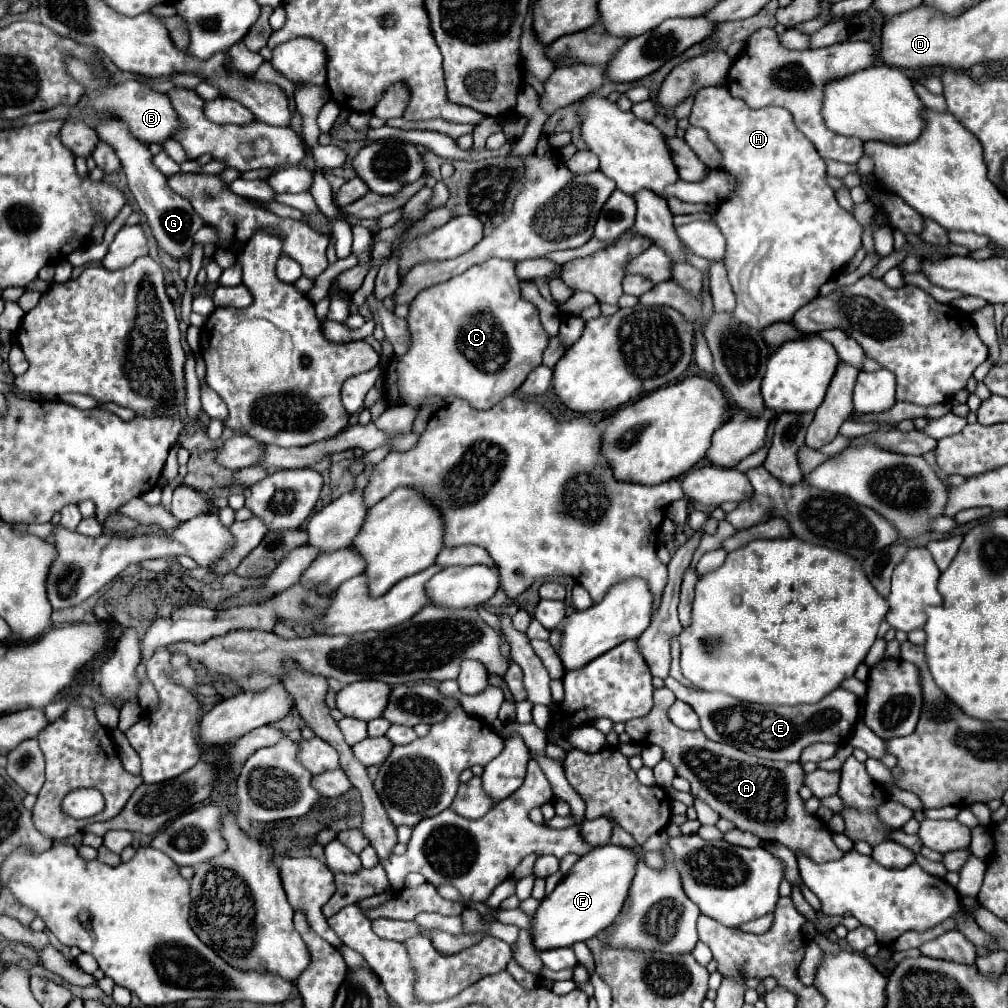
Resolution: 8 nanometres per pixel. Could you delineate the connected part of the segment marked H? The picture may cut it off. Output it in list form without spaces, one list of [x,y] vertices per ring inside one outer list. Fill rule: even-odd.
[[[704,87],[696,93],[696,101],[694,101],[694,107],[692,107],[692,113],[690,113],[690,125],[696,125],[696,127],[702,127],[702,129],[708,131],[710,139],[718,145],[718,149],[724,155],[722,169],[732,173],[738,179],[736,193],[732,193],[732,197],[728,197],[728,201],[722,201],[720,207],[718,207],[718,213],[716,213],[716,225],[722,231],[722,235],[726,237],[726,243],[728,243],[728,247],[726,247],[726,269],[728,269],[730,285],[736,293],[736,309],[730,313],[732,319],[738,321],[738,323],[744,323],[752,329],[764,329],[764,327],[768,327],[772,323],[778,323],[778,321],[790,321],[794,317],[796,309],[800,309],[802,305],[812,301],[818,295],[818,289],[828,279],[832,279],[850,259],[854,259],[856,251],[862,247],[862,225],[854,219],[852,213],[844,211],[838,205],[838,201],[834,197],[834,191],[830,189],[830,185],[826,181],[826,161],[820,157],[820,153],[812,145],[812,141],[808,141],[808,137],[804,137],[804,133],[800,133],[800,129],[794,123],[794,117],[784,107],[750,109],[744,101],[740,101],[736,97],[730,97],[726,87]]]

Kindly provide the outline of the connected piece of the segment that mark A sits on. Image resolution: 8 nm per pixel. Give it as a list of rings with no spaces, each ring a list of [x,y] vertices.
[[[666,687],[655,689],[653,699],[652,711],[646,717],[628,721],[626,733],[636,743],[660,745],[664,749],[664,757],[672,761],[678,777],[690,781],[692,795],[706,801],[720,817],[732,821],[738,829],[752,831],[764,841],[782,843],[794,853],[808,853],[808,857],[814,857],[816,863],[844,857],[844,851],[834,845],[826,825],[804,809],[798,789],[804,785],[806,773],[800,763],[752,757],[732,745],[710,741],[702,731],[684,731],[668,717],[668,709],[676,701],[673,692]]]

